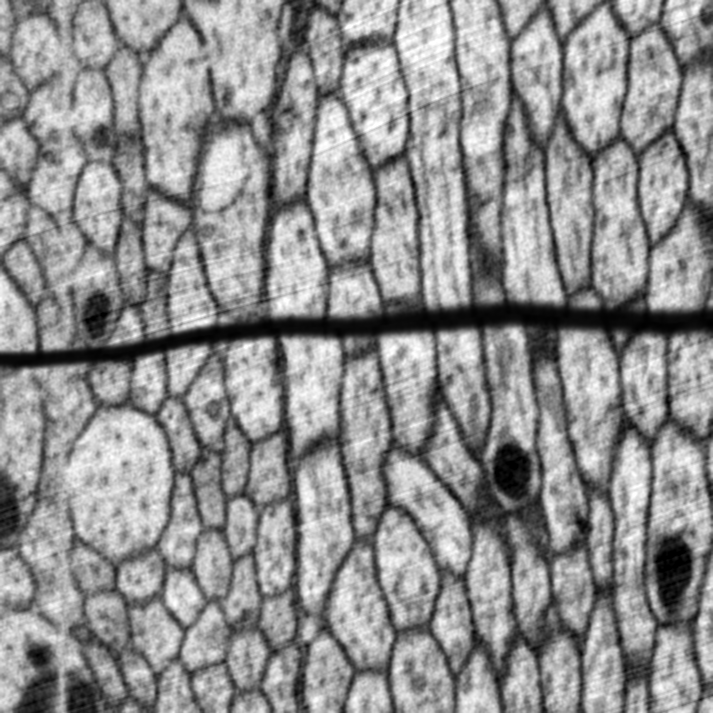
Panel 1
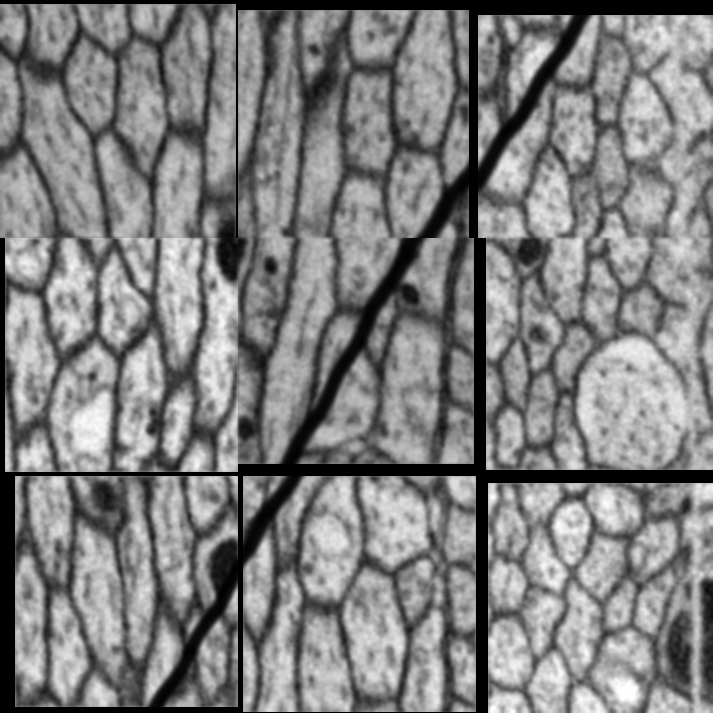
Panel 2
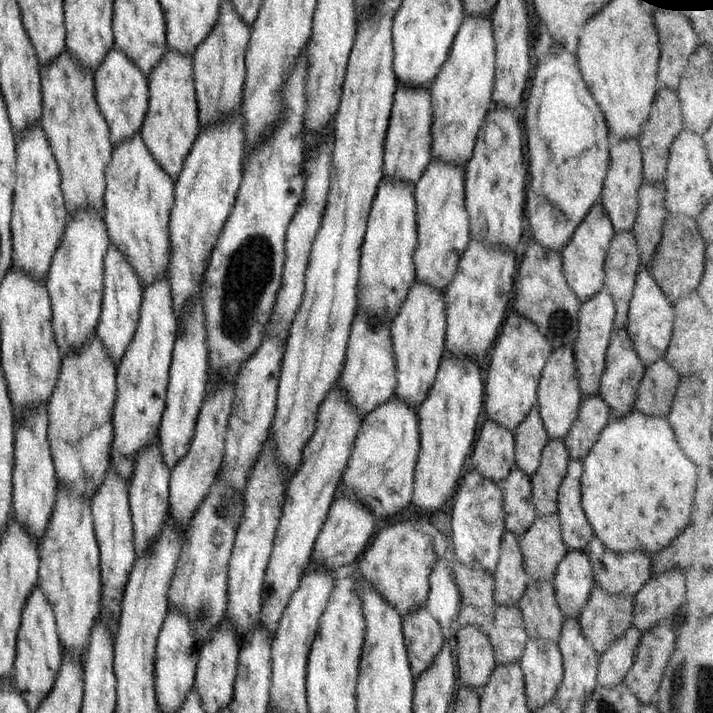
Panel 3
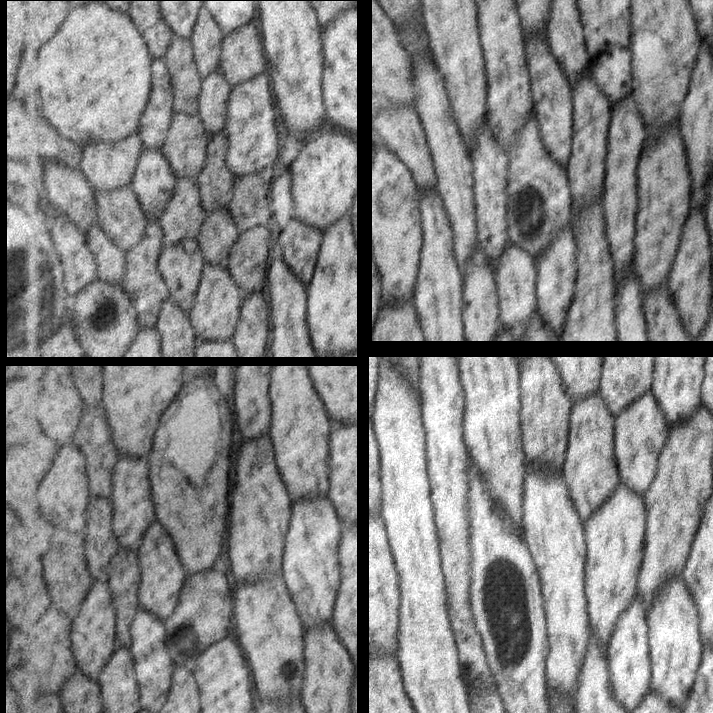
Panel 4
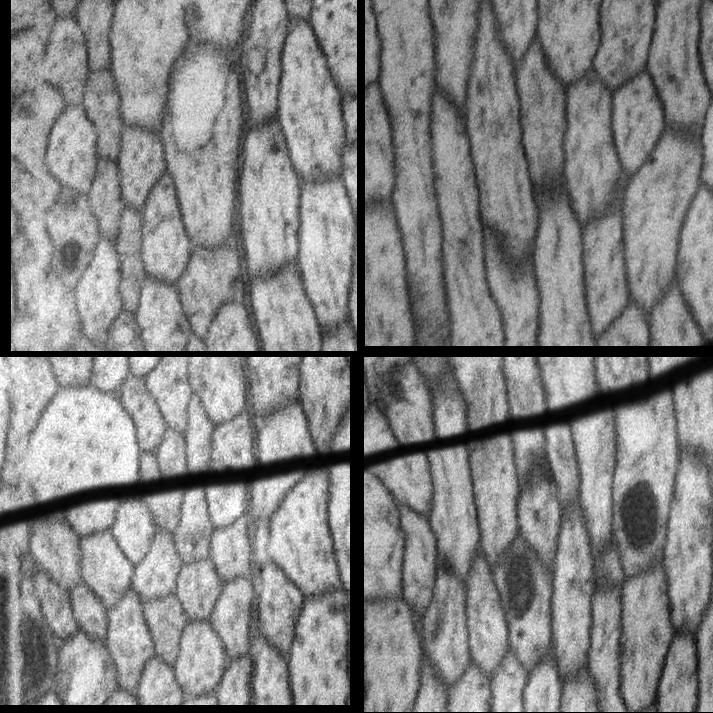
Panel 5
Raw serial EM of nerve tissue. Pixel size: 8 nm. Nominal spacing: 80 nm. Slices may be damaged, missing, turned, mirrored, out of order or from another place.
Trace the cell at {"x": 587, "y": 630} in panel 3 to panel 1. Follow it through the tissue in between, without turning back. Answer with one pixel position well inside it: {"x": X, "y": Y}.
{"x": 155, "y": 633}

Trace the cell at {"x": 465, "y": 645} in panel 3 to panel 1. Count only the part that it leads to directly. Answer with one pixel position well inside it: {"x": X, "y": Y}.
{"x": 281, "y": 686}

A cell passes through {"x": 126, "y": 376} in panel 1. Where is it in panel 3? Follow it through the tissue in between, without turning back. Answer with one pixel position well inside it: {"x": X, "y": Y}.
{"x": 657, "y": 384}

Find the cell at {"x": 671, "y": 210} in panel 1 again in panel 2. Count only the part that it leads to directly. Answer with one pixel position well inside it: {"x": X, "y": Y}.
{"x": 87, "y": 76}

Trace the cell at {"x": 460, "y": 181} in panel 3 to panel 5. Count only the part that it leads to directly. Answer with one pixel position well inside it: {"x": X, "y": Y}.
{"x": 328, "y": 226}

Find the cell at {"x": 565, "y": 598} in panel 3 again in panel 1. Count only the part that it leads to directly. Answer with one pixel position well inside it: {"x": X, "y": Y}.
{"x": 184, "y": 596}

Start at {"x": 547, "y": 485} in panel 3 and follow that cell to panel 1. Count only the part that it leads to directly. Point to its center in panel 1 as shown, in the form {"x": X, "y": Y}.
{"x": 213, "y": 503}

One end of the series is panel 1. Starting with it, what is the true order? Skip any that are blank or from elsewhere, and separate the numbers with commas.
1, 5, 2, 4, 3

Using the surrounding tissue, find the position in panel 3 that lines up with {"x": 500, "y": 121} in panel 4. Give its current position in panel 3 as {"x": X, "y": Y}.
{"x": 239, "y": 528}

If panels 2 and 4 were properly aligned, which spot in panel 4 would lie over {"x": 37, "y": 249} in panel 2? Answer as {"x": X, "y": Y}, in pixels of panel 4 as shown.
{"x": 705, "y": 625}

